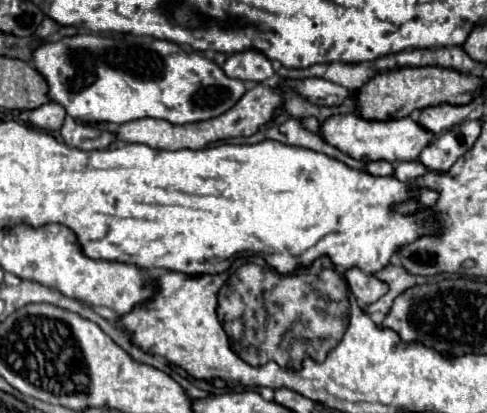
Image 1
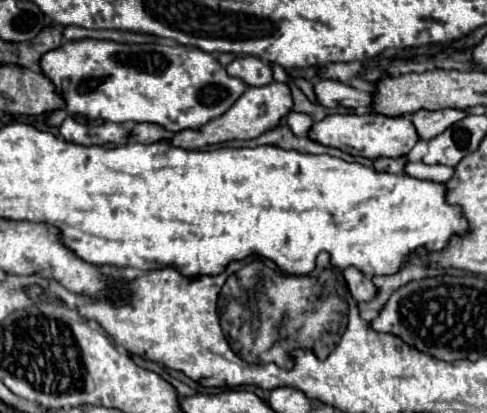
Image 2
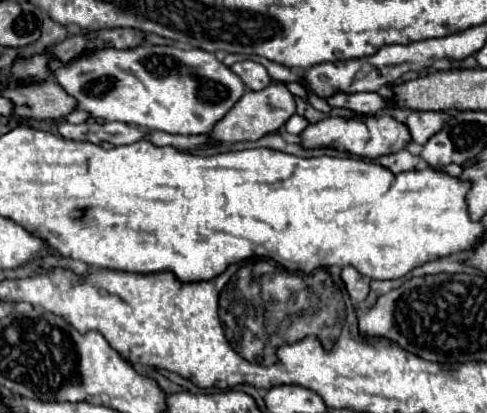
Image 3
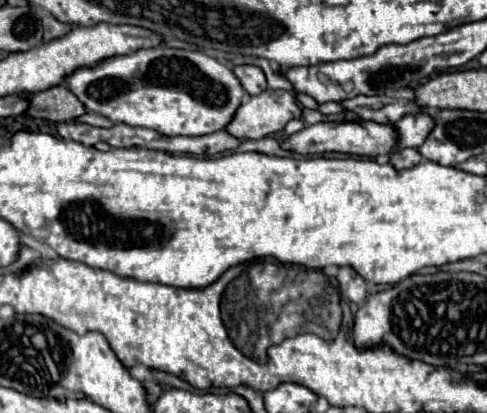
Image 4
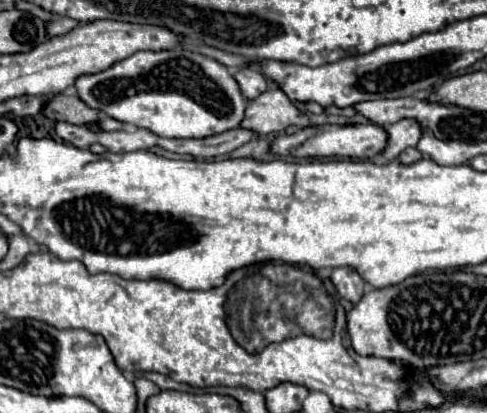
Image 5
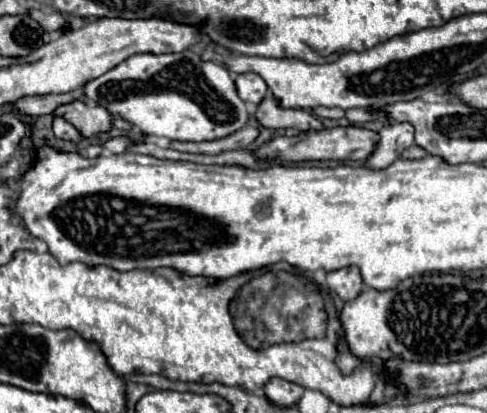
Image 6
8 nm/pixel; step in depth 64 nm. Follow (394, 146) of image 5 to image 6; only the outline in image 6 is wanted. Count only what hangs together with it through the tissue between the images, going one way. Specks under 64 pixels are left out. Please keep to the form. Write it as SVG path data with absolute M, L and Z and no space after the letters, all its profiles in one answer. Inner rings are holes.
M396 122L388 124L380 130L380 140L376 144L376 150L366 160L368 168L388 168L394 160L400 158L400 154L414 144L414 128L408 122Z

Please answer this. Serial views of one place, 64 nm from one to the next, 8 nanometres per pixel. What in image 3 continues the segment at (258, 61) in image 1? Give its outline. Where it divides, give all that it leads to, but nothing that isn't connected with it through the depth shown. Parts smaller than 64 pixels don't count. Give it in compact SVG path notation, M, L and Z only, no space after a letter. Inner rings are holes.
M242 60L242 62L236 62L232 68L230 68L236 76L242 78L244 86L252 92L258 92L260 88L266 88L270 84L270 76L266 72L266 68L258 62L252 62L252 60Z

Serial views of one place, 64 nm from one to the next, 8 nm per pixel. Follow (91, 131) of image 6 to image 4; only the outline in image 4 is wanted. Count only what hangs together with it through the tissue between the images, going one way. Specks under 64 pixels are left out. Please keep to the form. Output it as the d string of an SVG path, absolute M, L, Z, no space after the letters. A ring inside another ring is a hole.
M64 86L38 92L30 100L32 102L26 114L34 118L44 118L50 122L72 122L86 114L84 104L80 104L80 100L76 100L76 96L72 96L72 92L68 92Z

